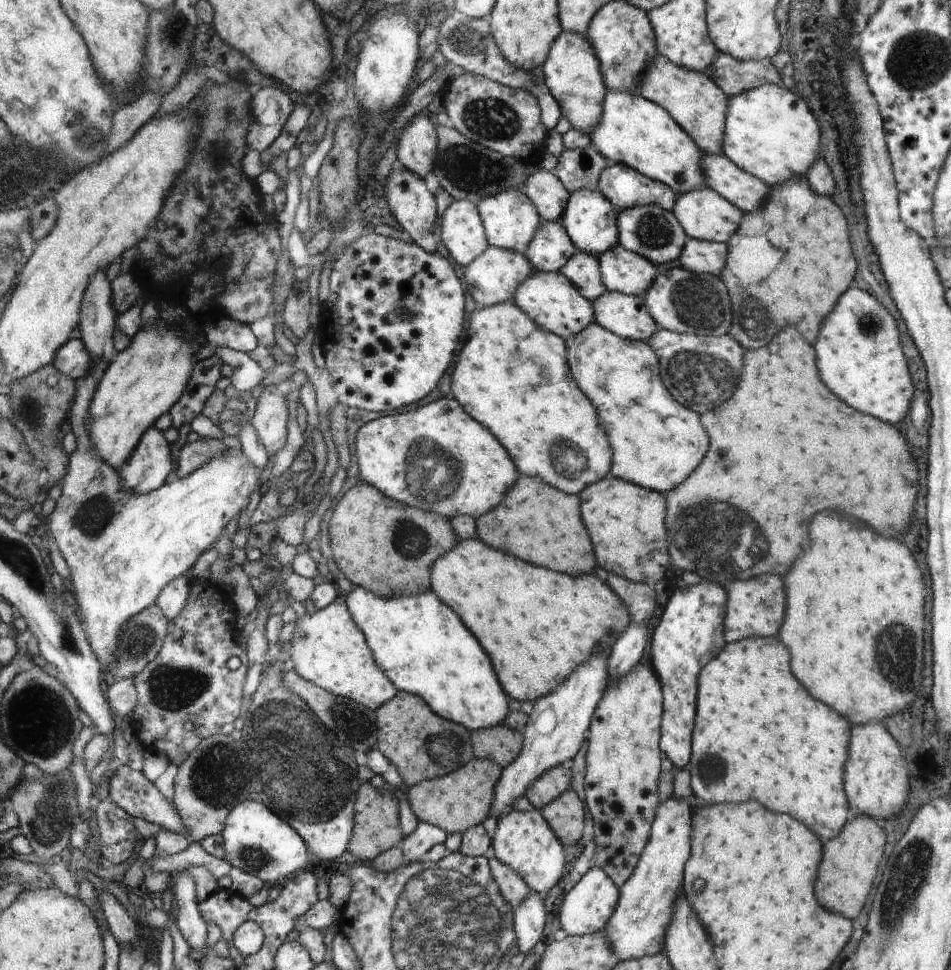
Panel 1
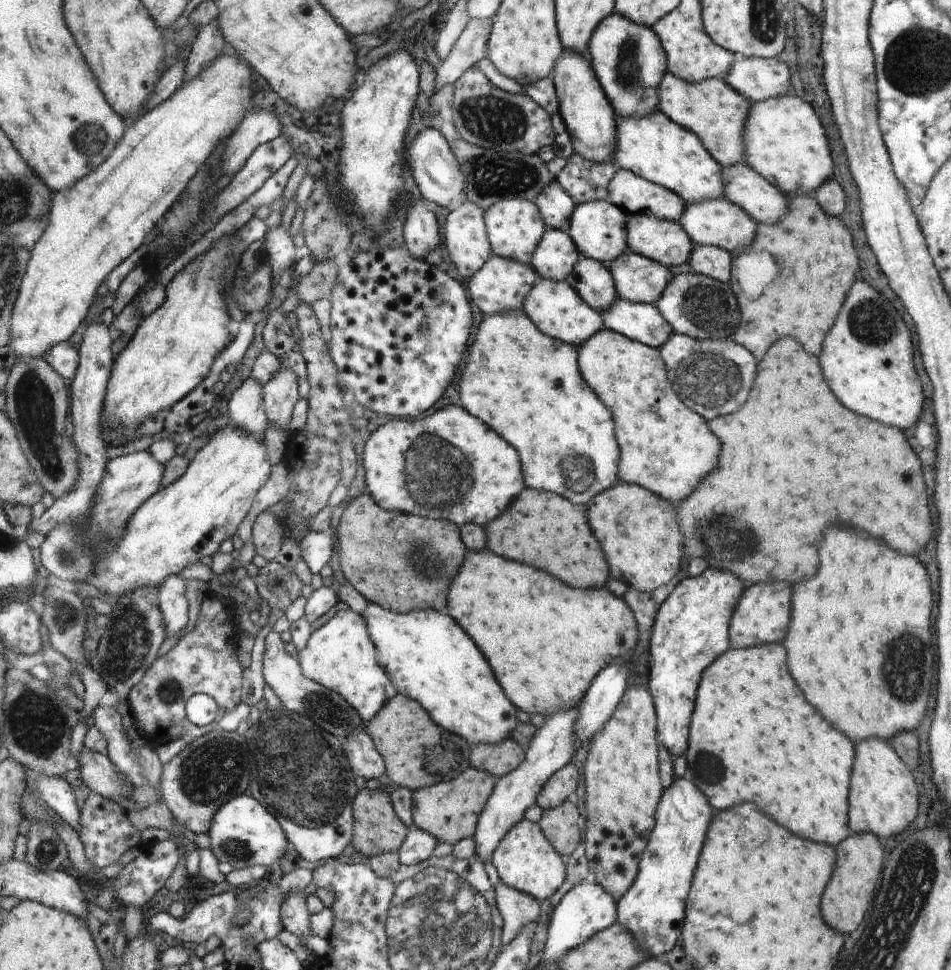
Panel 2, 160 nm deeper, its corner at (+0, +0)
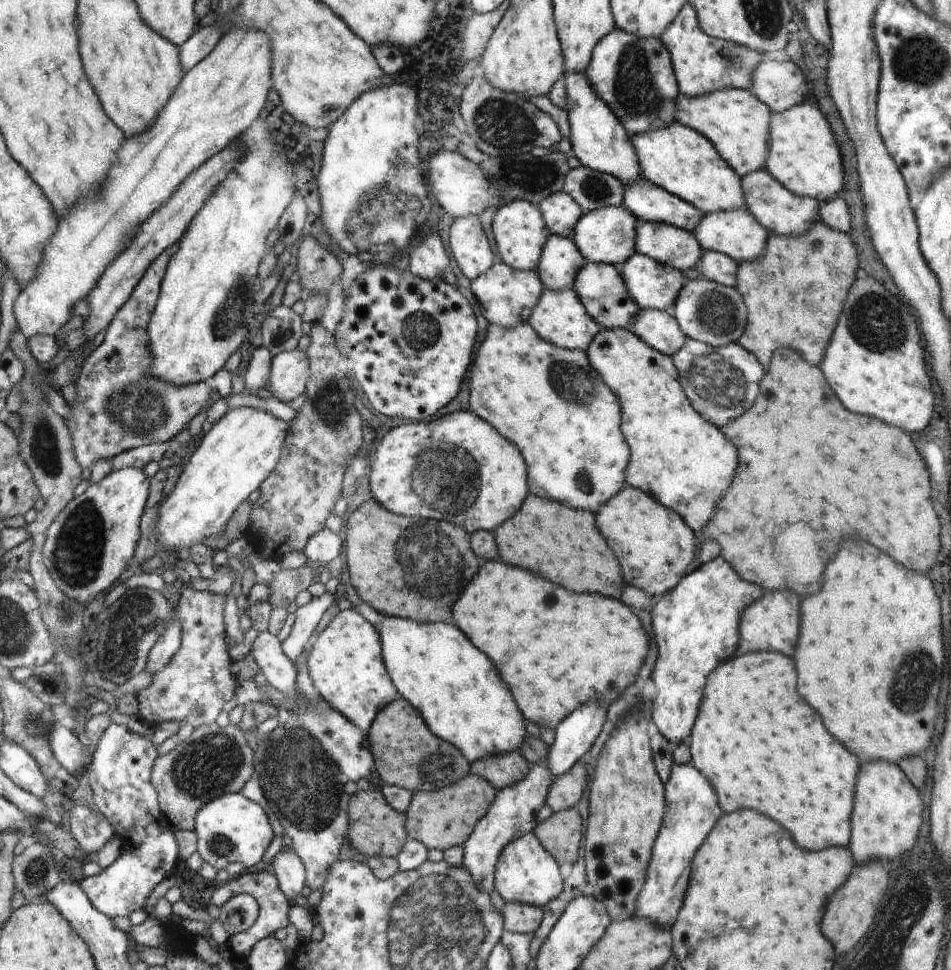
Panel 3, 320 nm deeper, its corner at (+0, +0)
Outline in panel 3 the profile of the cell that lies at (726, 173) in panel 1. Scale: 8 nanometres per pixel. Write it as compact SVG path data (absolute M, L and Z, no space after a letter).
M766 168L748 173L741 178L745 192L746 208L768 230L780 236L803 236L821 217L820 202L810 197L801 197L784 187Z

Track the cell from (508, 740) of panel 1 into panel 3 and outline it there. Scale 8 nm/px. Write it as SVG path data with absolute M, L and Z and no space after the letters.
M520 752L492 755L471 763L470 772L487 779L496 790L506 789L528 774L528 762Z

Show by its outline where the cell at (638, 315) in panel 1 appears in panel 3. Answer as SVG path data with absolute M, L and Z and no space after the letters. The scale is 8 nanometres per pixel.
M642 309L630 330L648 346L665 355L679 352L688 341L674 314L658 309Z

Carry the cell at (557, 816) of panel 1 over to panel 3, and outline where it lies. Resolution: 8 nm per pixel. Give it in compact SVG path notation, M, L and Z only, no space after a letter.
M576 810L554 811L550 818L534 828L540 844L562 864L574 864L578 860L578 846L582 840L582 822Z

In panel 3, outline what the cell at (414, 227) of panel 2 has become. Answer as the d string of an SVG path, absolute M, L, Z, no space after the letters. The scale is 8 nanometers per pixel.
M422 232L422 240L414 246L414 252L409 252L408 257L408 270L424 280L438 281L450 268L450 260L440 236L432 232L428 236Z

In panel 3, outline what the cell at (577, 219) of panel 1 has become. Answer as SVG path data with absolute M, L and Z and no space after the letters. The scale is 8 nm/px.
M624 206L604 207L593 210L591 213L585 212L575 226L572 240L588 263L606 263L619 267L636 252L634 248L634 244L637 244L636 218Z

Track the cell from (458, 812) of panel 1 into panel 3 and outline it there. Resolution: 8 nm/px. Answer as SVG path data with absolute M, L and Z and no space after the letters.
M471 772L447 787L434 791L418 791L412 795L406 814L406 829L411 839L420 841L427 850L445 851L462 847L475 830L475 826L490 810L498 790Z

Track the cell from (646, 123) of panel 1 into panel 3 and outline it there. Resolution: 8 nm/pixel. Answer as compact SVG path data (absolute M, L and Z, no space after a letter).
M679 122L643 135L630 136L644 179L700 209L704 216L746 208L741 176L722 158L715 146L699 131Z

